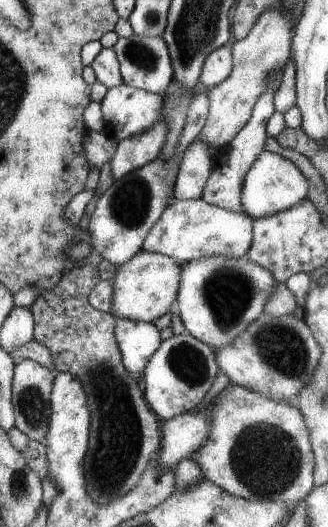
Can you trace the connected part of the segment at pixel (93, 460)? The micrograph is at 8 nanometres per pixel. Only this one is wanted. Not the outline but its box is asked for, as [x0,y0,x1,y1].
[30,264,159,505]

